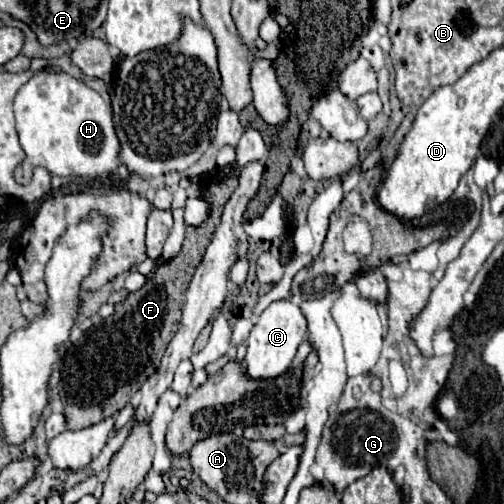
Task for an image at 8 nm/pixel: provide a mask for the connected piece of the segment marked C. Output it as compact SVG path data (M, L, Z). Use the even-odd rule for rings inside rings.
M292 300L272 302L262 312L262 316L258 318L256 326L250 332L246 358L242 362L246 376L254 380L274 380L276 376L288 374L292 358L296 356L298 346L304 342L304 334L306 334L306 318L300 312L300 308Z

